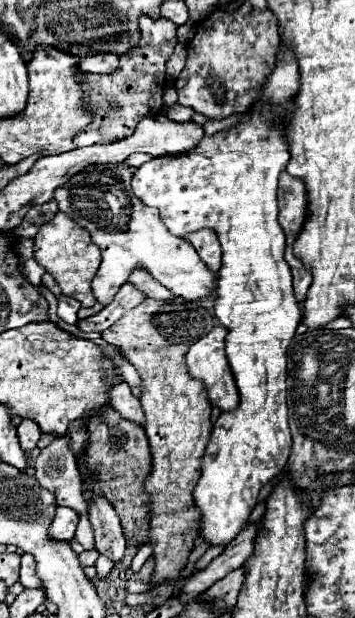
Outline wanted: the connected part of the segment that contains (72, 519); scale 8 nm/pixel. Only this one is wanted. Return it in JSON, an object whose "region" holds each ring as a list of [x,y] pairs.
{"region":[[[57,507],[55,519],[49,527],[49,539],[53,541],[71,541],[79,523],[79,515],[73,509]]]}

